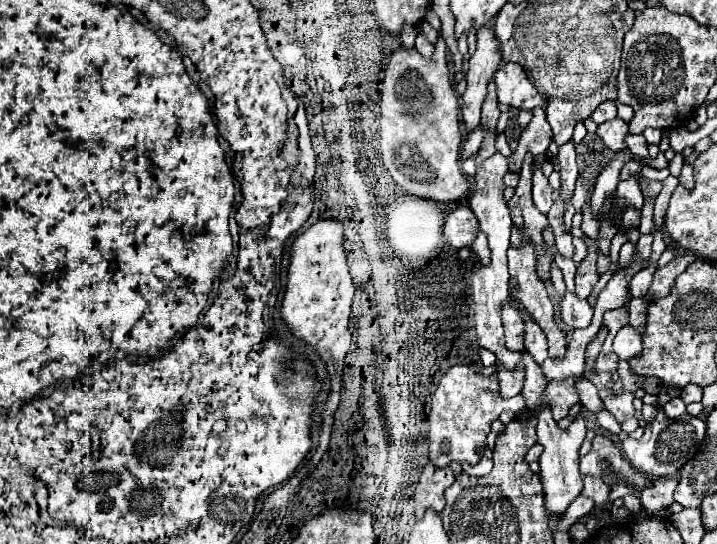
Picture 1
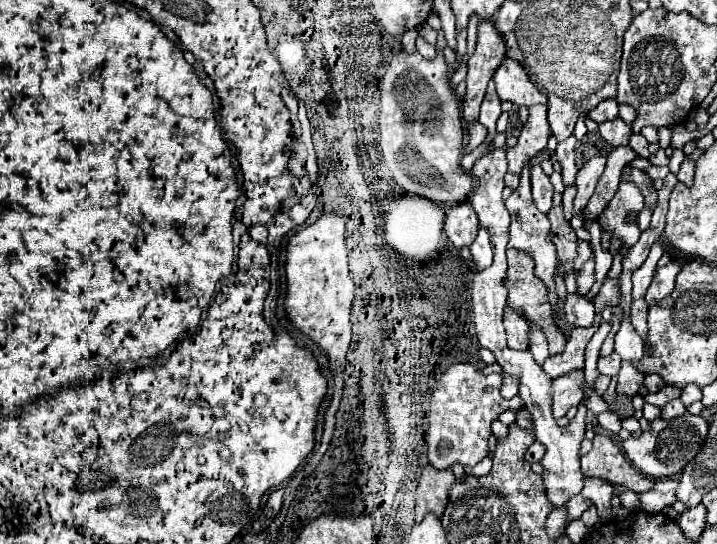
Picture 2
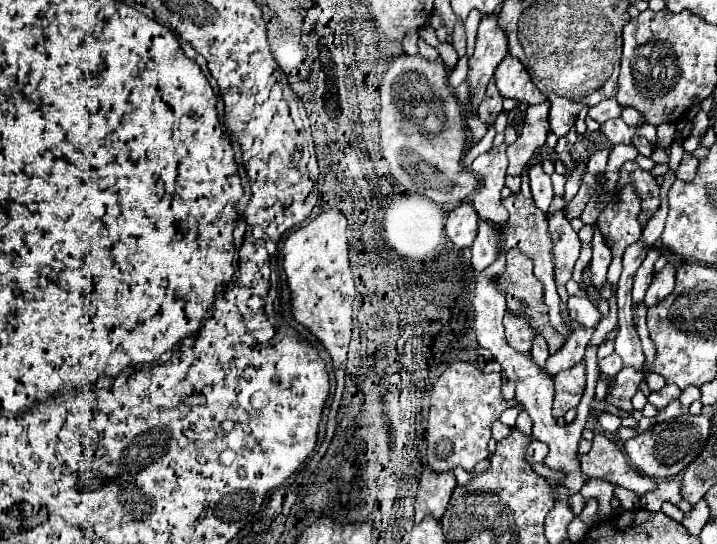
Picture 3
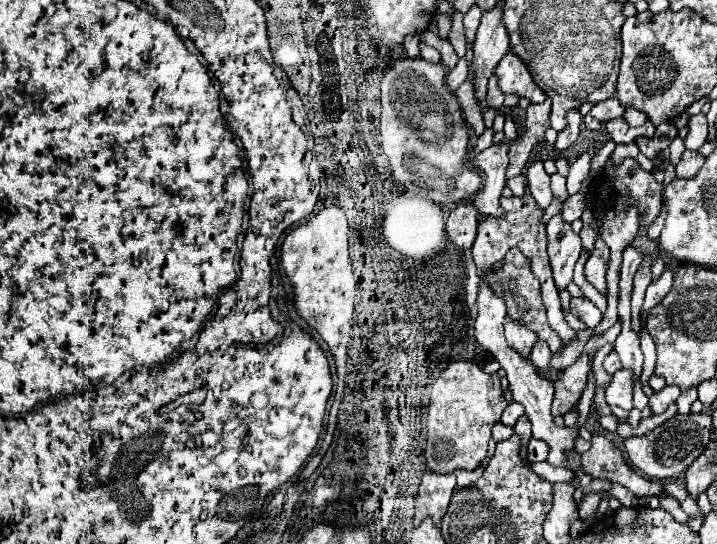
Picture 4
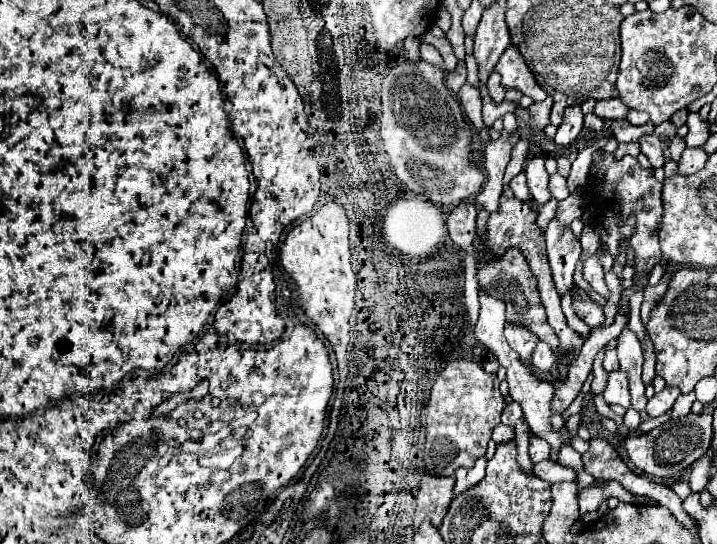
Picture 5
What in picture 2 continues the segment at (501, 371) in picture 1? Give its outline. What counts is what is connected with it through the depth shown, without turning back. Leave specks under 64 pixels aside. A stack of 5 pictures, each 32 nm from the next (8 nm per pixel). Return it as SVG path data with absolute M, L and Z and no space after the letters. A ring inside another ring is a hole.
M502 374L502 396L504 398L512 398L518 394L518 382L514 382L514 378L510 378L510 374Z

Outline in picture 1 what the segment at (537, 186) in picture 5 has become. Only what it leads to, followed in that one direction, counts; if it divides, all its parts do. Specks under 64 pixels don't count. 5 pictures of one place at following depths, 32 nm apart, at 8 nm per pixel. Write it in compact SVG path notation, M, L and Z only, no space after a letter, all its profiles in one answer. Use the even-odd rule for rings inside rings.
M540 168L534 170L534 188L532 188L532 194L534 194L536 208L542 214L548 214L548 210L552 206L552 188L550 188L548 178L542 174Z

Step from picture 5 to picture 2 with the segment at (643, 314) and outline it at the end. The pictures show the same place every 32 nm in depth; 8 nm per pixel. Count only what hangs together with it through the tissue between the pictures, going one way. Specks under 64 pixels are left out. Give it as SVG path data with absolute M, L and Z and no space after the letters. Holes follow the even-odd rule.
M678 258L678 260L672 260L670 264L666 264L664 268L656 270L654 280L652 280L652 284L650 284L648 292L646 292L646 302L648 304L654 304L654 302L662 300L664 296L670 294L670 290L674 290L674 280L676 280L676 276L680 274L680 270L682 270L682 266L686 262L688 260Z

